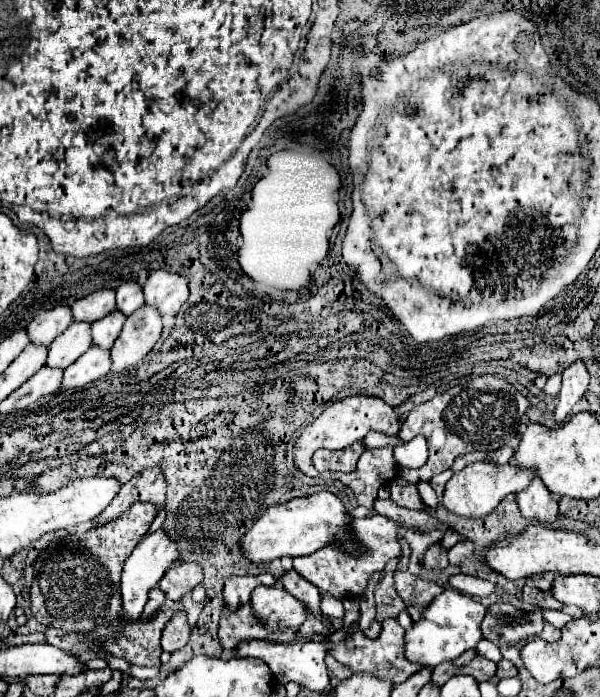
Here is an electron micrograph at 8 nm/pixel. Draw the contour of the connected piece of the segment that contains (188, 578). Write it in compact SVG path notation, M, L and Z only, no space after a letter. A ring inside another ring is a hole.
M176 562L172 568L164 574L164 580L160 580L160 590L164 590L166 598L182 600L184 594L188 594L196 584L200 584L204 578L202 566L194 562Z

